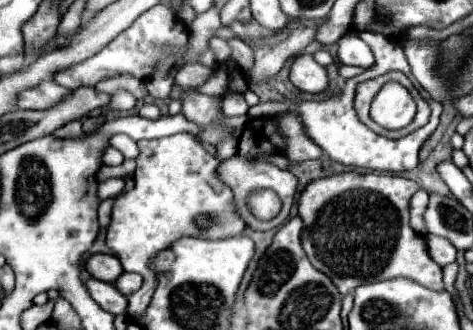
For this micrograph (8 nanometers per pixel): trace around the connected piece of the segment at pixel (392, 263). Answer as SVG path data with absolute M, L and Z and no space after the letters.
M346 172L314 180L298 200L298 216L304 222L302 246L310 264L324 272L340 294L350 294L366 282L392 278L410 278L430 290L442 290L442 268L428 256L426 242L408 224L408 200L420 186L408 178L392 174L358 174Z

